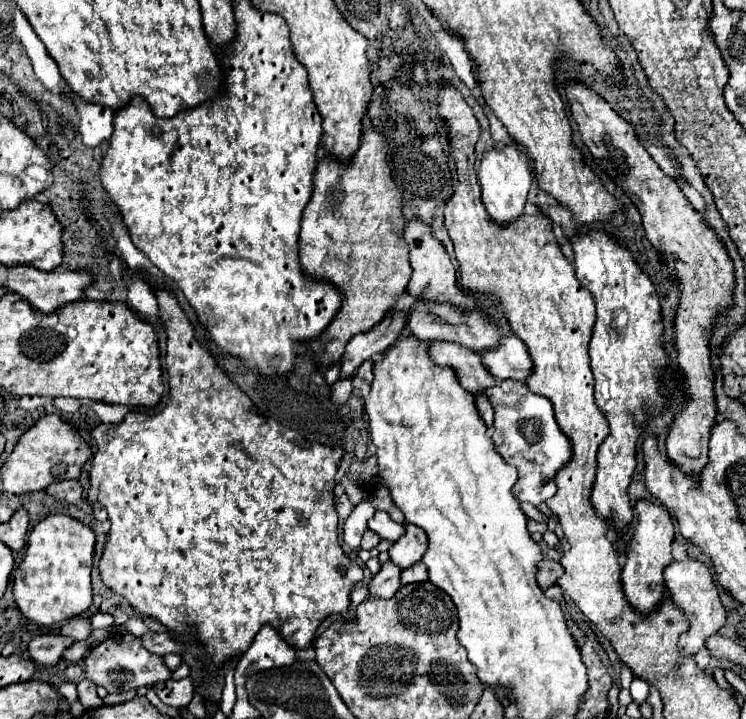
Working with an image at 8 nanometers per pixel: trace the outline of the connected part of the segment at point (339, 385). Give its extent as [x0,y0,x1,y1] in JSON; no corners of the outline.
[331,379,352,404]

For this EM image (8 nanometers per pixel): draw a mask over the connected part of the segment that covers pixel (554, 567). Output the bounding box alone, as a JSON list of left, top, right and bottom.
[537,559,563,589]

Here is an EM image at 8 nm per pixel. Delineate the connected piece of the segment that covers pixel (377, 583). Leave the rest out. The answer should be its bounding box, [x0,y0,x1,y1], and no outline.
[369,561,401,599]

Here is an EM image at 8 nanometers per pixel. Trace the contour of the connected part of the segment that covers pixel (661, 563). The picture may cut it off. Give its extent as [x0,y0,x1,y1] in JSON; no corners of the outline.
[621,501,675,615]

